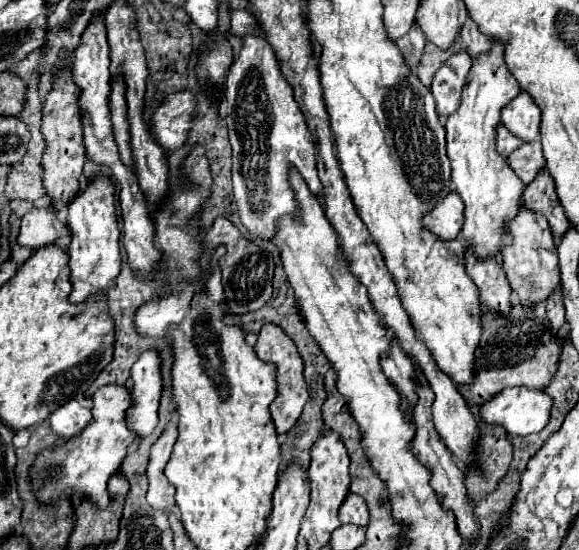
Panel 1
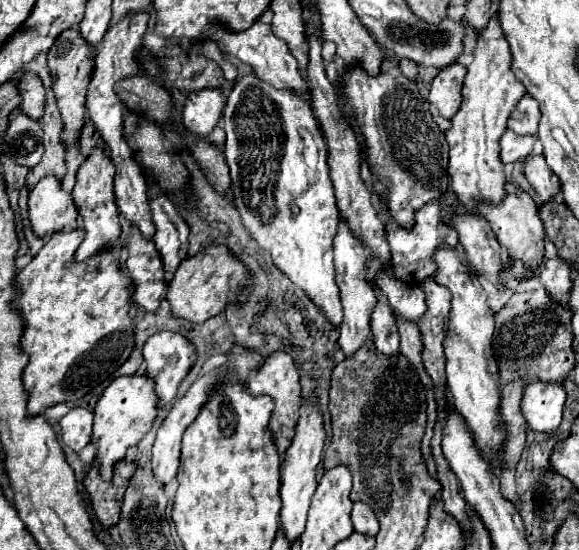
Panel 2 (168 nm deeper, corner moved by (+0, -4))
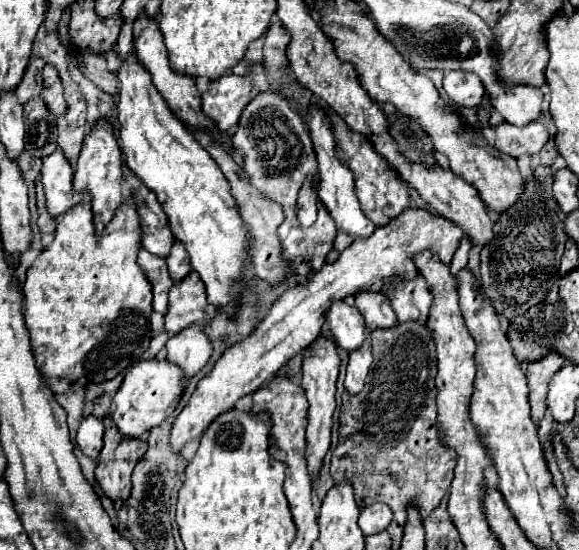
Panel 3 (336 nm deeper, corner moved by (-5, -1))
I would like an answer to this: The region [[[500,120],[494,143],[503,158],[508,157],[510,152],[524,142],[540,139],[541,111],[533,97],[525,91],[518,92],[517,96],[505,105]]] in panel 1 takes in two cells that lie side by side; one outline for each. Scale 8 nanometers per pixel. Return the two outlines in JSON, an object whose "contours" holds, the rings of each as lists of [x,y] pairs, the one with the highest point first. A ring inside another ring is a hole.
{"contours":[[[[525,91],[505,105],[501,111],[501,124],[517,139],[533,142],[540,139],[541,111],[533,97]]],[[[499,123],[496,129],[494,143],[499,155],[506,158],[509,156],[510,152],[513,152],[513,150],[523,145],[524,141],[517,139],[517,137],[513,136],[513,133],[509,132],[509,130],[507,130],[503,124]]]]}

